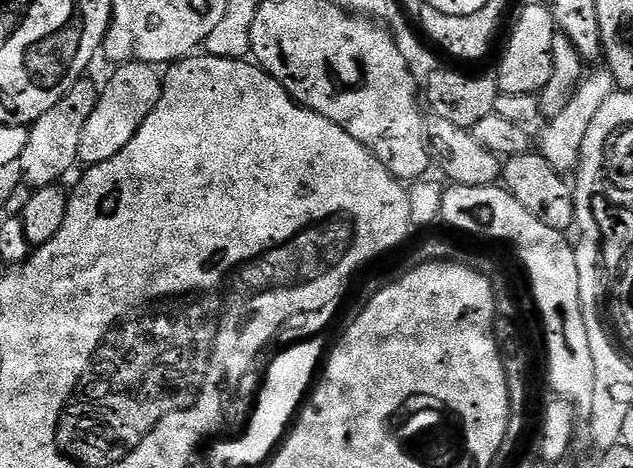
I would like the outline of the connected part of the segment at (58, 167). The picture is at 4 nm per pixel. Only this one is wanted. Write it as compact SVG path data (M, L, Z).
M82 80L73 85L73 90L51 108L39 120L29 127L27 148L23 148L23 156L19 163L20 181L24 185L38 190L44 186L58 185L61 177L79 162L79 140L83 136L83 128L87 120L91 120L91 112L95 112L99 97L99 86L90 80Z

